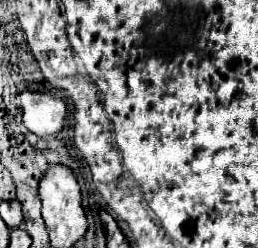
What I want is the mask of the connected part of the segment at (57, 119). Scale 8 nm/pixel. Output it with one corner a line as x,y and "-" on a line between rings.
23,90
19,96
23,106
23,124
31,134
47,138
61,132
67,114
63,100
31,90

